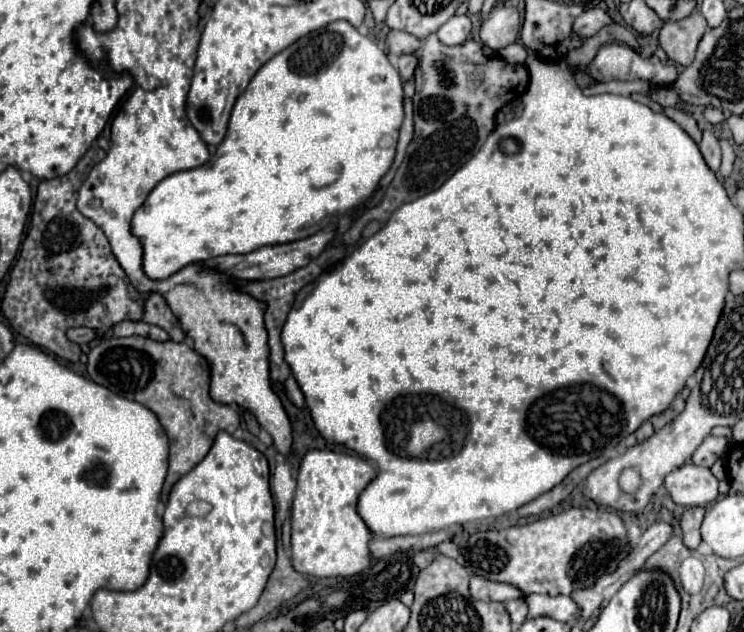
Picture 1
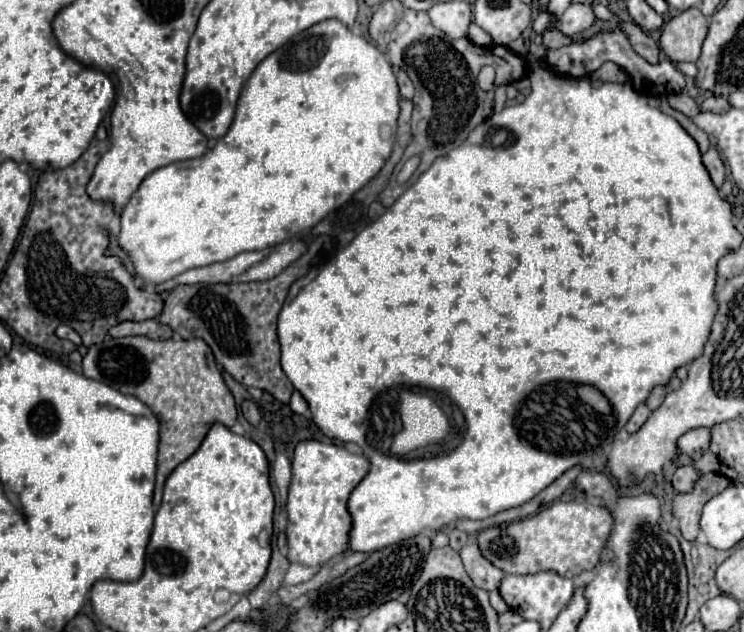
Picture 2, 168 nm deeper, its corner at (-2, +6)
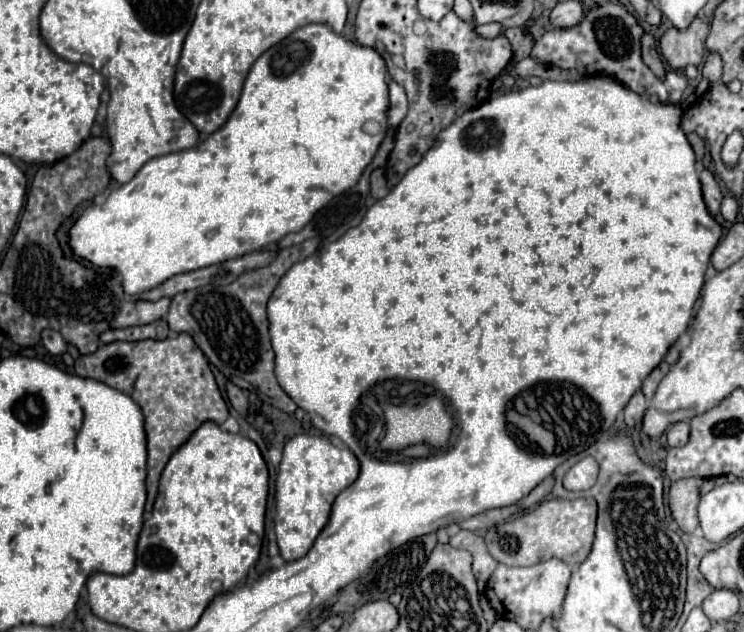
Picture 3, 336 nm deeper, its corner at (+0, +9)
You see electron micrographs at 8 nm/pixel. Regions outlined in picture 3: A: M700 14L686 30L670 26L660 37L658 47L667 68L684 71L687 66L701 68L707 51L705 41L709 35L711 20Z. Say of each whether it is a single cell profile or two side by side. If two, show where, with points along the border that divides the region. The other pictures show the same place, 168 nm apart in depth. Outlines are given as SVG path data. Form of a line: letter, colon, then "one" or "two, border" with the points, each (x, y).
A: one

